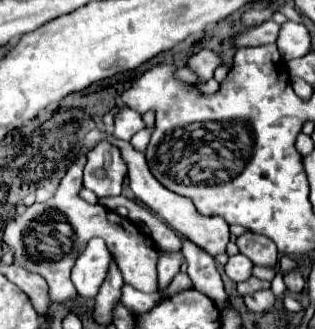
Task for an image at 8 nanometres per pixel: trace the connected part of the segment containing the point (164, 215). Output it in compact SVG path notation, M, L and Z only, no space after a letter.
M93 129L90 133L87 133L87 143L89 147L97 145L99 141L109 141L111 145L115 145L119 151L121 151L121 157L125 159L127 167L129 167L129 179L131 179L131 191L135 193L135 197L149 209L153 211L157 217L161 217L169 227L173 227L177 233L185 235L189 241L193 241L195 245L199 245L203 251L207 251L209 255L221 255L225 253L225 247L229 243L229 225L225 223L225 219L221 217L201 217L197 213L197 209L193 207L193 203L189 203L185 197L165 189L149 171L147 167L147 161L145 161L145 153L137 151L129 141L121 141L109 133L101 132L97 129Z

